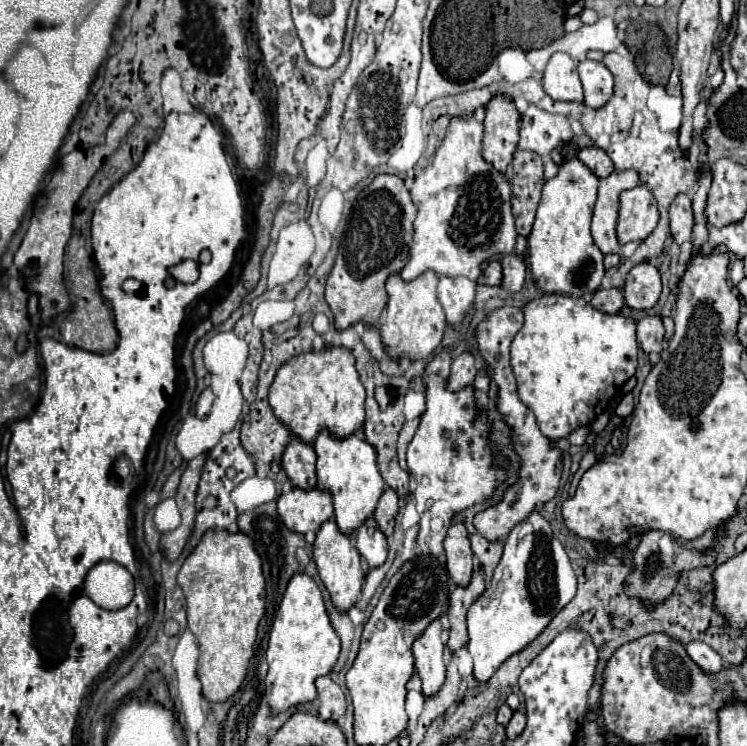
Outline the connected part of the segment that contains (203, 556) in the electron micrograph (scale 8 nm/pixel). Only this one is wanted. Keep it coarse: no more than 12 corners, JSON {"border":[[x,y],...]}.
{"border":[[209,532],[177,582],[209,702],[241,686],[265,612],[247,534]]}

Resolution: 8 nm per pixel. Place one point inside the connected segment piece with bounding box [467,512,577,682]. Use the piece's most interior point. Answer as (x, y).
(534, 580)

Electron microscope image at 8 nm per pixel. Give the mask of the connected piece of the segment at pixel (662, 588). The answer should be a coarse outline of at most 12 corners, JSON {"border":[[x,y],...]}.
{"border":[[649,530],[637,546],[627,594],[669,598],[681,572],[715,564],[717,550],[687,550]]}

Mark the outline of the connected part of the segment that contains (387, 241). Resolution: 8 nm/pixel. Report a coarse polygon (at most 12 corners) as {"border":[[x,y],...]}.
{"border":[[399,176],[359,192],[325,290],[339,330],[377,324],[417,208]]}

